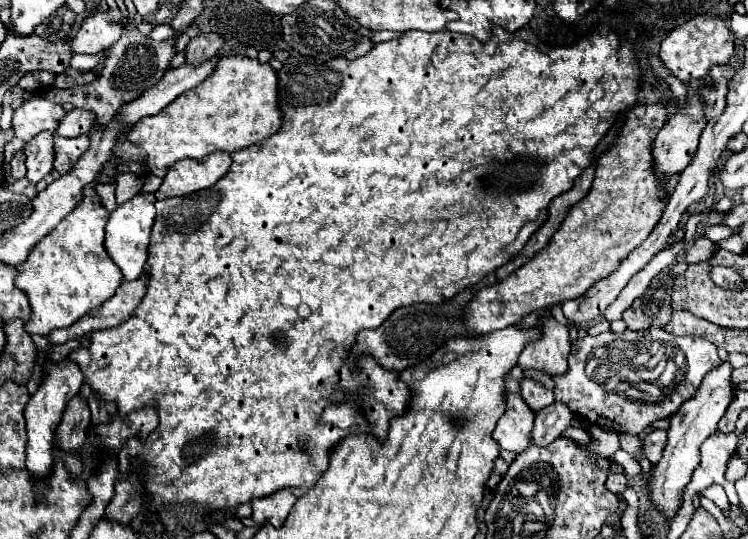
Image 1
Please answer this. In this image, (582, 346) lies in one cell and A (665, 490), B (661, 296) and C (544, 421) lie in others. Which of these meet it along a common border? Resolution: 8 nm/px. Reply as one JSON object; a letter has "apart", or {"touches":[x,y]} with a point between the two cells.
{"A":{"touches":[695,390]},"B":{"touches":[646,329]},"C":{"touches":[567,405]}}

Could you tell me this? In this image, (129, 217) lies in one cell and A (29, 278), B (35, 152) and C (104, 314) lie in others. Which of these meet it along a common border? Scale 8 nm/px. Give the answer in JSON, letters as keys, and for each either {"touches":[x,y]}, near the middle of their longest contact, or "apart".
{"A":{"touches":[108,252]},"B":"apart","C":{"touches":[135,278]}}

